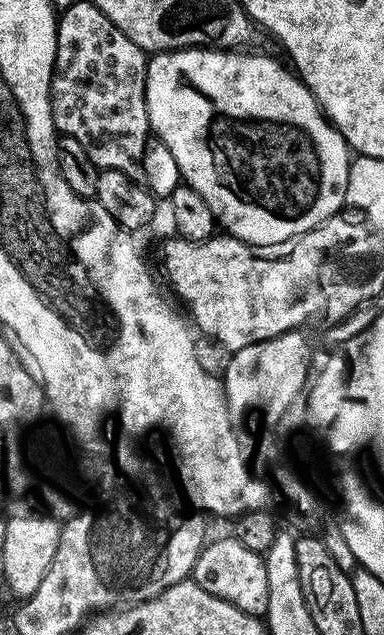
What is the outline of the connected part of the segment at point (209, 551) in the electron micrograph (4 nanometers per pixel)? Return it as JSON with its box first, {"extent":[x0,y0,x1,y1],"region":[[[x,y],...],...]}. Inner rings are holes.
{"extent":[191,539,267,617],"region":[[[210,539],[202,547],[199,558],[191,573],[194,584],[198,584],[207,594],[215,598],[223,598],[223,602],[231,602],[231,606],[239,606],[252,616],[264,617],[267,610],[267,574],[265,573],[264,555],[255,550],[247,550],[238,540]]]}

